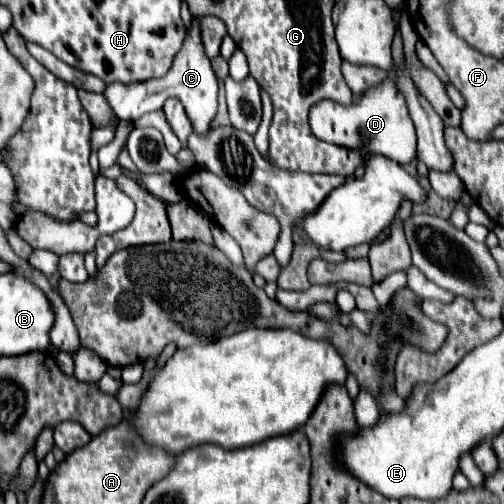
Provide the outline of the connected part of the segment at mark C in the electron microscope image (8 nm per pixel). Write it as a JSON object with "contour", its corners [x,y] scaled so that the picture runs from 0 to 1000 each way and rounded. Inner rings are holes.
{"contour":[[[381,36],[381,56],[369,63],[369,79],[353,111],[345,115],[345,127],[337,143],[325,155],[306,155],[278,167],[214,167],[206,179],[206,194],[214,198],[214,210],[222,214],[222,226],[234,238],[274,238],[290,222],[317,218],[329,194],[349,194],[361,202],[373,238],[381,238],[381,262],[393,270],[409,270],[417,262],[421,238],[433,222],[433,159],[421,143],[421,131],[413,115],[405,111],[405,95],[397,87],[397,60],[393,60],[393,36]]]}

